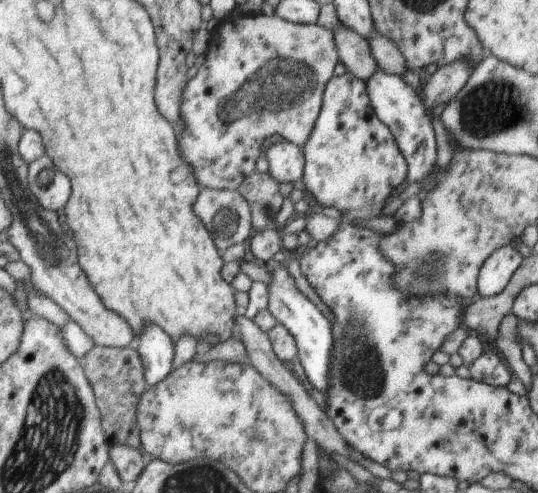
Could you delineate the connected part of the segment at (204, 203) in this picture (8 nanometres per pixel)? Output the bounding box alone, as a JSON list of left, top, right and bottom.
[194,189,254,251]

